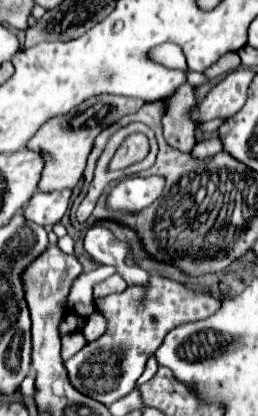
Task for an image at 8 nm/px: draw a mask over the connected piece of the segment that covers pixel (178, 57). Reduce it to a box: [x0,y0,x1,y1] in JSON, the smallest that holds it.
[154,44,186,68]

